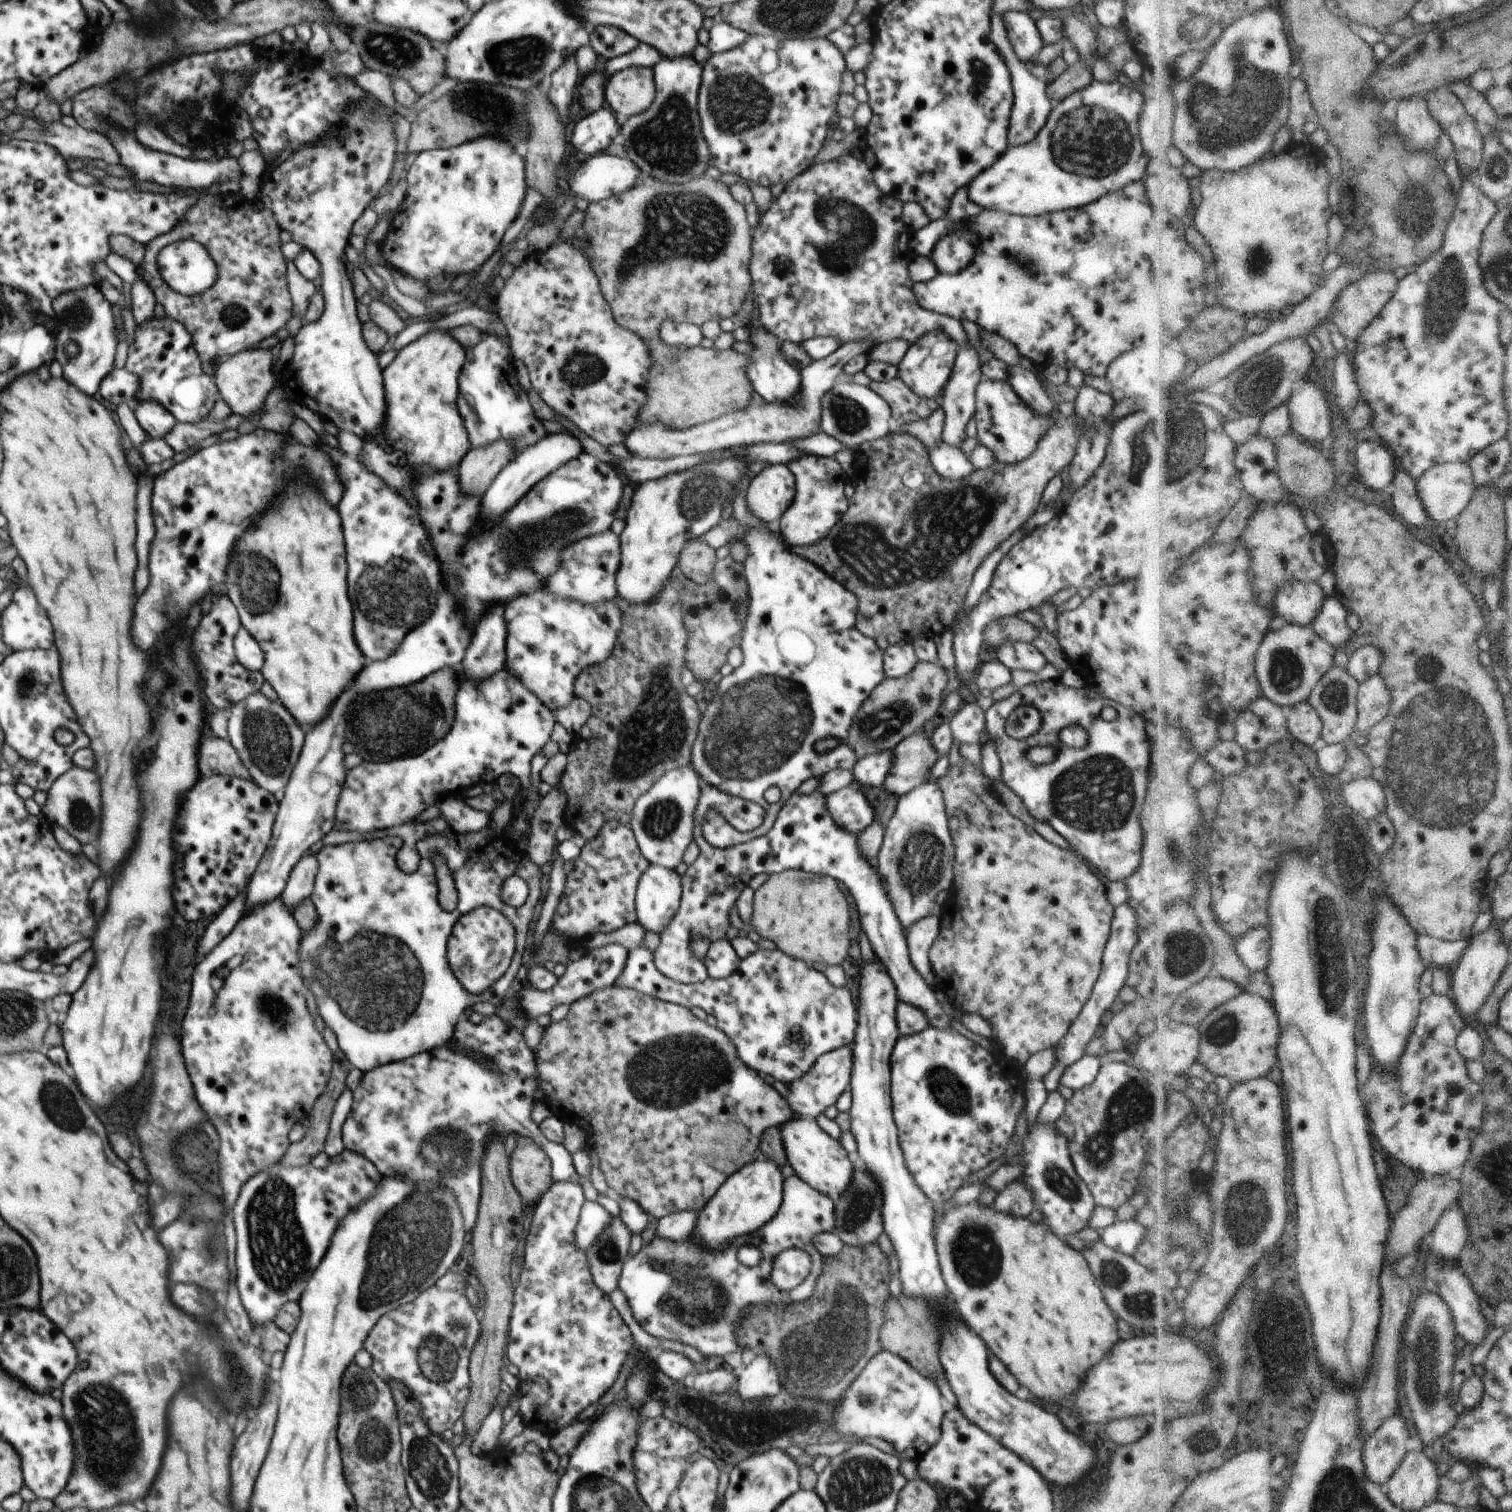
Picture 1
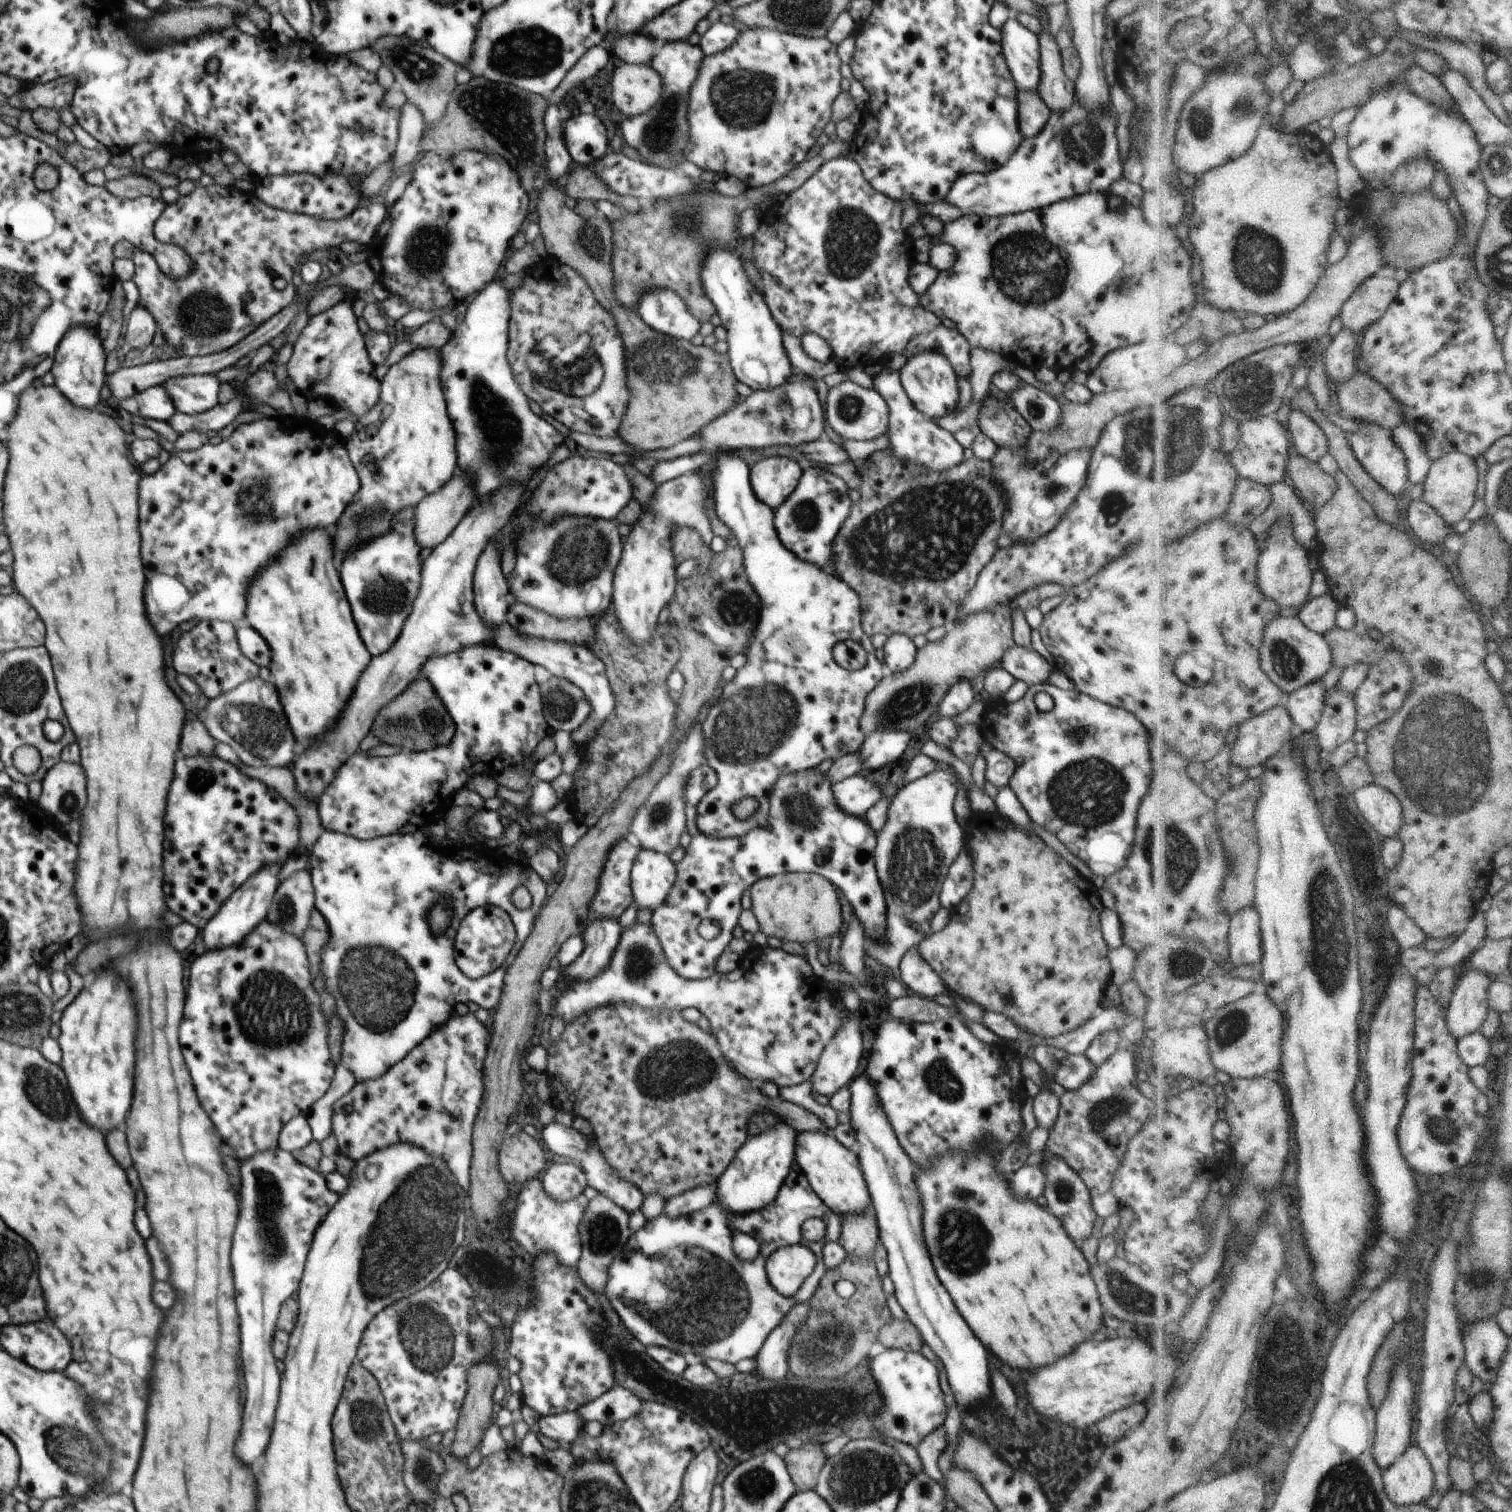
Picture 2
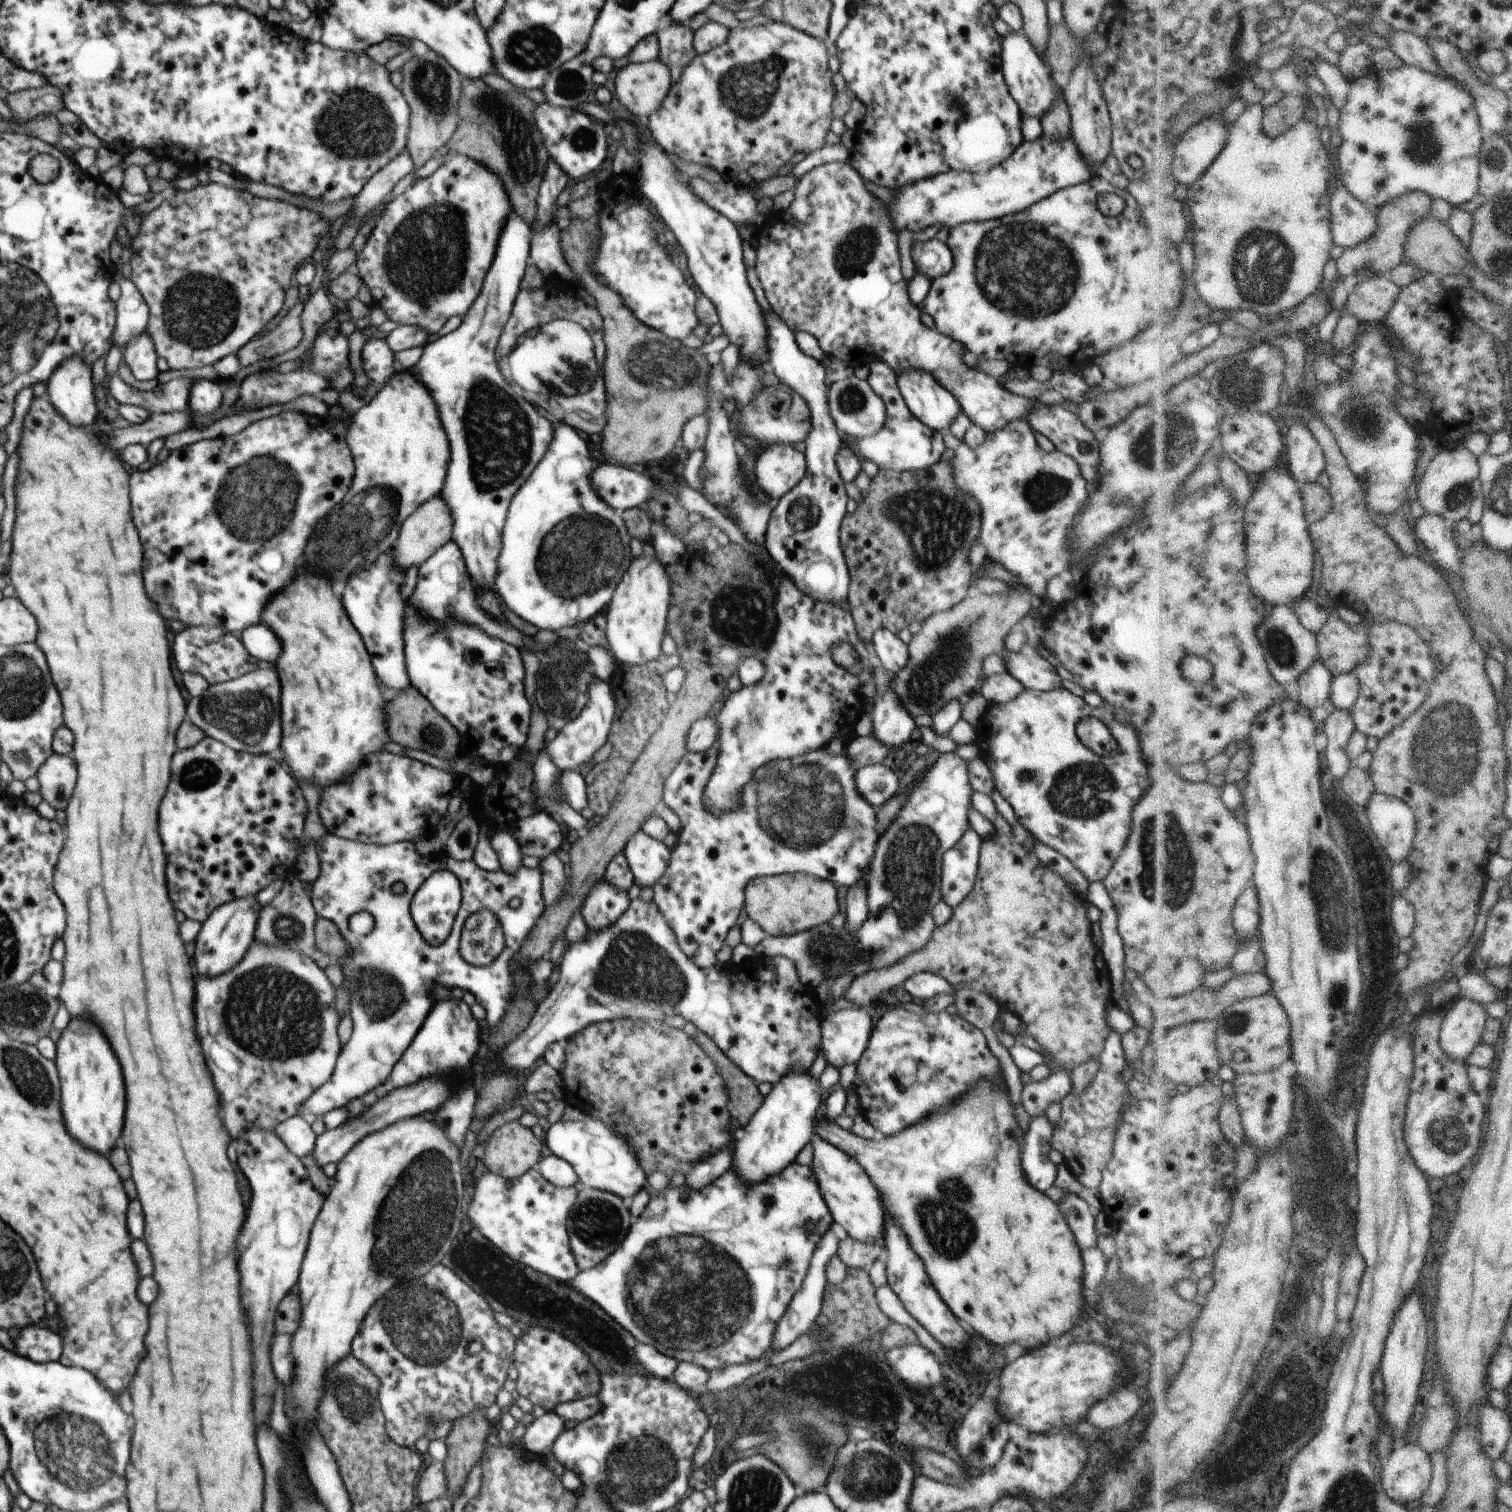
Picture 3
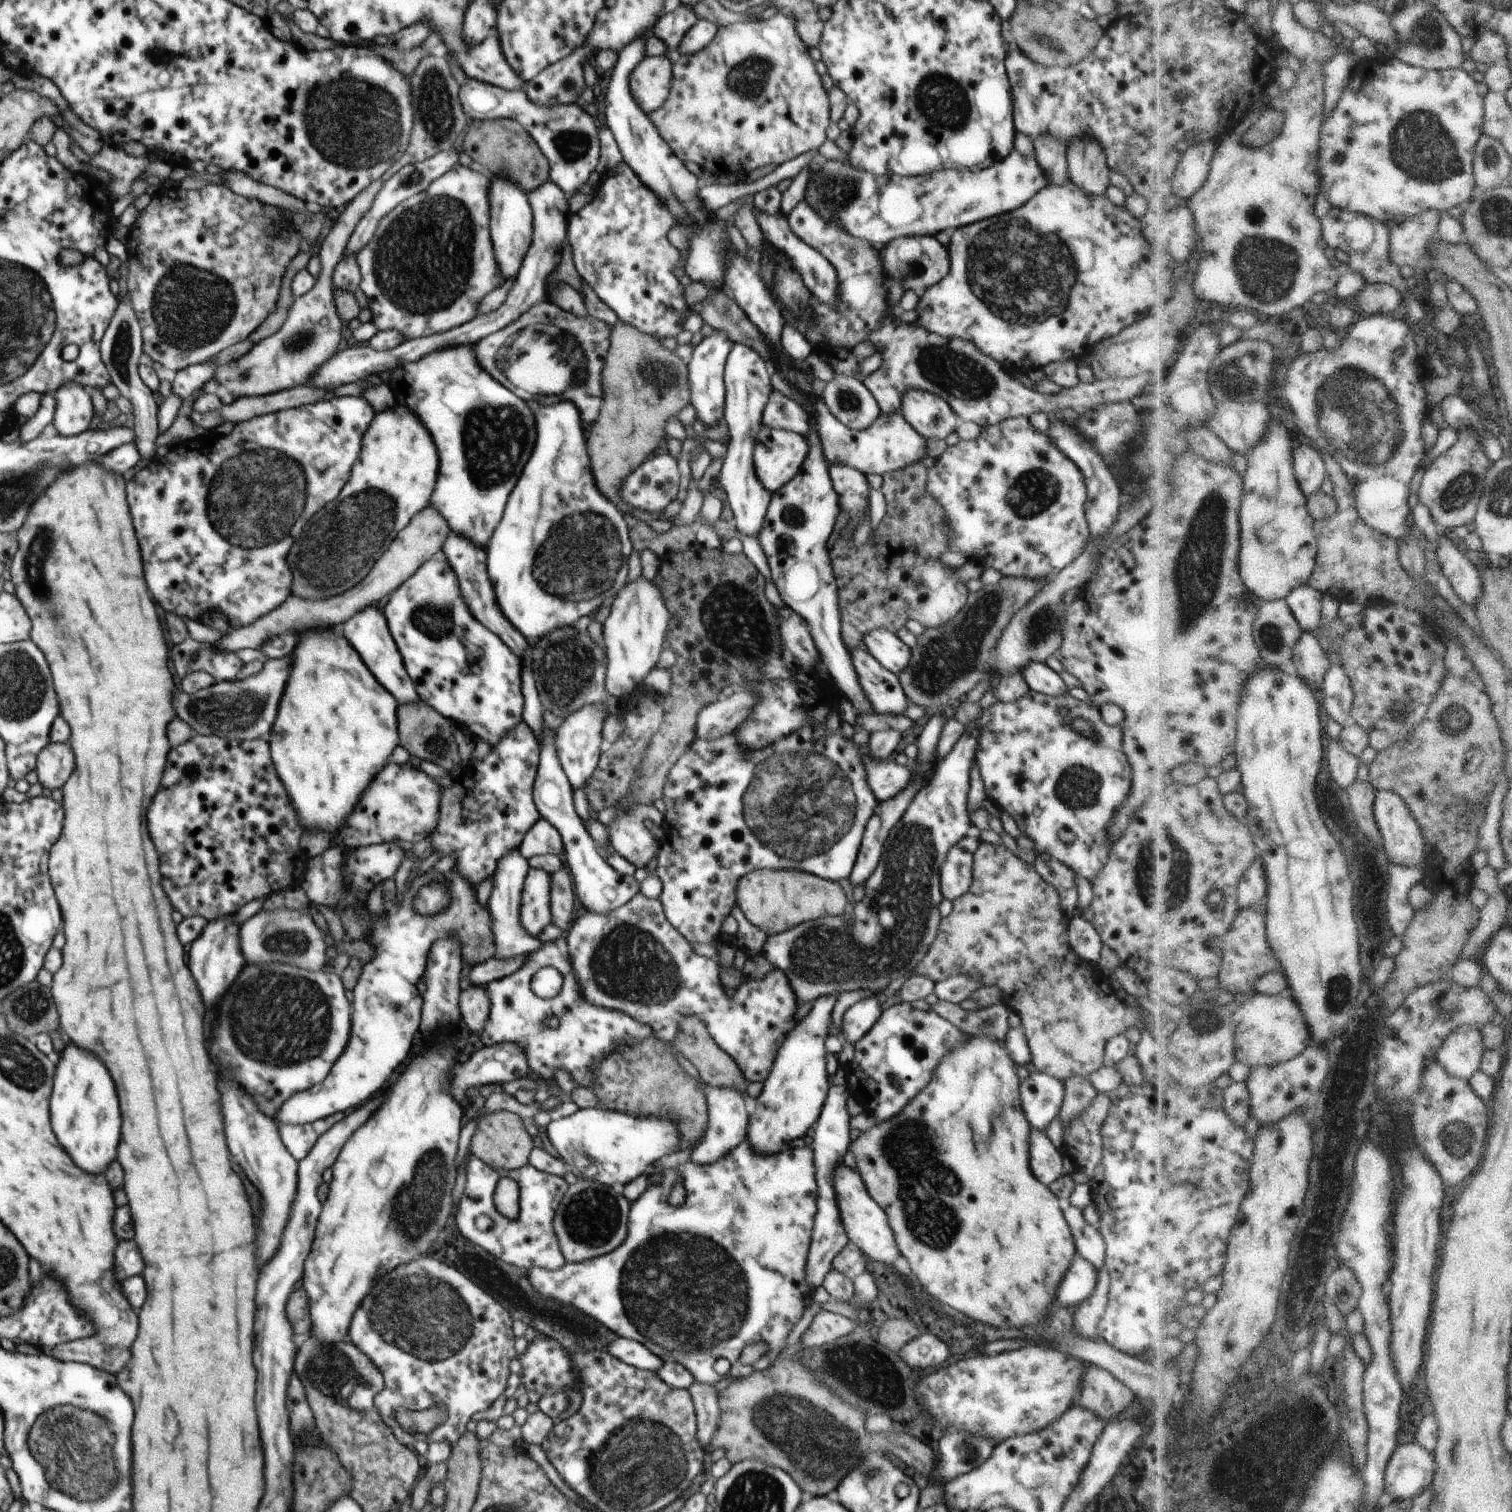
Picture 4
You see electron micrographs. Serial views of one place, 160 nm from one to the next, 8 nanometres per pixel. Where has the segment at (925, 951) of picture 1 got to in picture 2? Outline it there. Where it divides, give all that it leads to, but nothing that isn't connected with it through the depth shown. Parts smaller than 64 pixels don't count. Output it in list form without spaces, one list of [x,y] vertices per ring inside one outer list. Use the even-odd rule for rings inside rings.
[[[913,946],[901,958],[899,969],[902,983],[908,988],[922,994],[922,996],[938,996],[947,993],[945,982],[937,972],[928,964],[919,953],[918,947]]]

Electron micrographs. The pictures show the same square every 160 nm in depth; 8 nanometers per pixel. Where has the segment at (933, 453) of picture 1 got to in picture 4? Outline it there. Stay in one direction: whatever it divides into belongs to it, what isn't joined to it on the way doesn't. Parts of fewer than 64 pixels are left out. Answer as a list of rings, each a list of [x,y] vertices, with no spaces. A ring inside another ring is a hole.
[[[771,368],[771,383],[773,391],[781,392],[796,403],[801,404],[817,422],[823,451],[829,466],[832,463],[844,463],[859,470],[863,475],[894,472],[904,467],[918,463],[927,456],[925,436],[916,432],[912,425],[902,416],[902,413],[881,414],[867,429],[857,431],[844,426],[825,405],[820,396],[802,393],[793,387],[779,372]]]

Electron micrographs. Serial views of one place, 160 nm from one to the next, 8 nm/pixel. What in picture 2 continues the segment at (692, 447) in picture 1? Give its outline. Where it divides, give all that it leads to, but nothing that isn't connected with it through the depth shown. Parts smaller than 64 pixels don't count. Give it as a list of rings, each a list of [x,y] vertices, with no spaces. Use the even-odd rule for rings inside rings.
[[[806,377],[782,387],[754,391],[734,407],[717,416],[700,429],[701,445],[706,449],[763,449],[782,445],[808,444],[824,438],[826,416],[814,387],[814,379]]]

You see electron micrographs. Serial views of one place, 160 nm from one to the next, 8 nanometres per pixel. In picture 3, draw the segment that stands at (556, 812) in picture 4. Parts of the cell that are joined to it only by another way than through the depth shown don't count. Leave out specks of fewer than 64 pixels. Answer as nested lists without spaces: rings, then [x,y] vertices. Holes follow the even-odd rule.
[[[600,881],[586,897],[581,915],[590,931],[598,932],[614,924],[629,907],[628,892]]]

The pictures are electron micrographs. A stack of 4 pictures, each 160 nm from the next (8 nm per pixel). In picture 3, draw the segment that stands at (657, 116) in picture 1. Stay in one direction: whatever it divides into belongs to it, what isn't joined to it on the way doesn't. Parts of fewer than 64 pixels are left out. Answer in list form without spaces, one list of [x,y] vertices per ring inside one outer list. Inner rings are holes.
[[[672,22],[666,30],[656,32],[659,40],[659,58],[670,71],[673,84],[678,82],[682,71],[698,55],[693,45],[693,33],[685,25]]]

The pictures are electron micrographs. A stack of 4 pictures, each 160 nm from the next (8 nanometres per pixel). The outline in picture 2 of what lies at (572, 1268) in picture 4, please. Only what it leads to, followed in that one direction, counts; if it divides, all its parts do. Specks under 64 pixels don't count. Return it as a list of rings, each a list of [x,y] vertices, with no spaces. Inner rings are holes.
[[[790,1170],[774,1202],[763,1209],[743,1215],[727,1213],[715,1200],[704,1210],[690,1215],[671,1219],[662,1212],[652,1221],[647,1221],[642,1229],[630,1235],[624,1253],[617,1256],[609,1266],[604,1294],[629,1331],[645,1347],[666,1347],[677,1353],[692,1352],[700,1355],[703,1360],[718,1359],[735,1365],[742,1358],[755,1358],[766,1337],[781,1323],[789,1310],[798,1303],[808,1303],[814,1292],[818,1290],[821,1278],[828,1269],[823,1259],[823,1248],[825,1243],[839,1240],[841,1219],[822,1202],[816,1192],[813,1192],[804,1173]],[[809,1218],[820,1218],[826,1225],[826,1236],[820,1243],[810,1244],[802,1236],[802,1224]],[[736,1233],[749,1234],[760,1243],[760,1254],[752,1262],[736,1258],[733,1251]],[[792,1245],[807,1246],[816,1255],[817,1261],[812,1274],[804,1280],[804,1284],[796,1294],[785,1297],[770,1284],[765,1264],[776,1249]]]

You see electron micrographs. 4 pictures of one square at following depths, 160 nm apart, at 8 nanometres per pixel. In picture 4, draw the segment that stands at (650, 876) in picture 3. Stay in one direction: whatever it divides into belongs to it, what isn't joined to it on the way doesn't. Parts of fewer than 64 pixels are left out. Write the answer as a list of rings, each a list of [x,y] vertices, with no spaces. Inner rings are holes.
[[[642,804],[617,816],[612,826],[607,827],[613,852],[629,860],[636,868],[646,868],[646,864],[659,854],[659,841],[644,826],[644,820],[649,818],[663,825],[664,817],[653,805]]]

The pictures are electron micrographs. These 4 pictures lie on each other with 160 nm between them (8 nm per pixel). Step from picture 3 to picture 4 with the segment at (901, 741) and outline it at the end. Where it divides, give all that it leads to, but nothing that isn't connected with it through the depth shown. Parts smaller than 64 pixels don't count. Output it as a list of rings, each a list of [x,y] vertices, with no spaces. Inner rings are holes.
[[[864,646],[851,650],[852,664],[862,690],[876,714],[904,714],[909,700],[897,674],[886,670]]]

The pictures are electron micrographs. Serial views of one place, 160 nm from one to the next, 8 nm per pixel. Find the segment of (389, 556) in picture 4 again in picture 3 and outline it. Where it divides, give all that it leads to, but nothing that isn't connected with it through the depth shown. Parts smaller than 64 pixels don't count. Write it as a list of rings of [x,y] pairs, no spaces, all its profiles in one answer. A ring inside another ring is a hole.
[[[433,496],[421,504],[404,522],[402,522],[393,552],[393,561],[397,567],[407,570],[410,566],[420,566],[428,560],[443,544],[451,541],[453,518],[449,504],[440,496]]]

